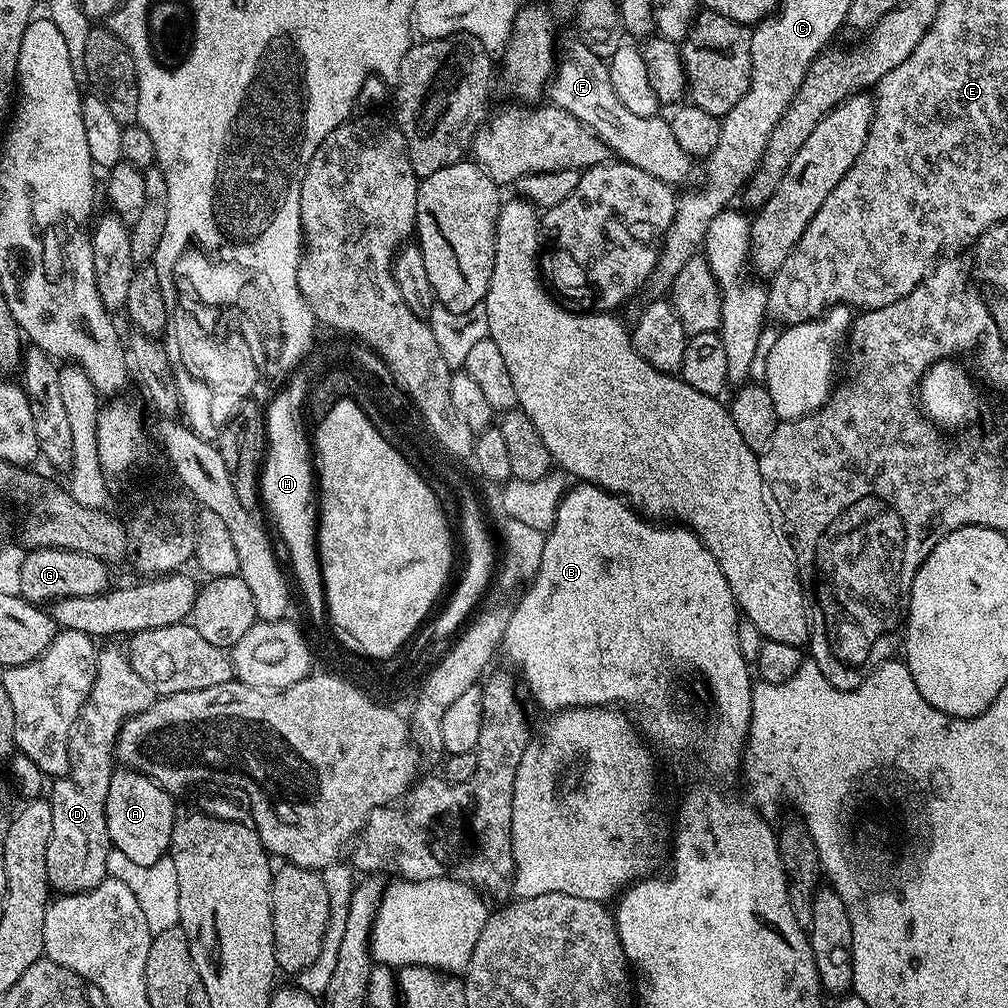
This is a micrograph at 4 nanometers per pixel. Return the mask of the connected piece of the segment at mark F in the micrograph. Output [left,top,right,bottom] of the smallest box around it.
[550,38,693,186]

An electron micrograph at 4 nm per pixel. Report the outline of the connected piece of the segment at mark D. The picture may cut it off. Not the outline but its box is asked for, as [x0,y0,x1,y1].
[46,642,158,893]

